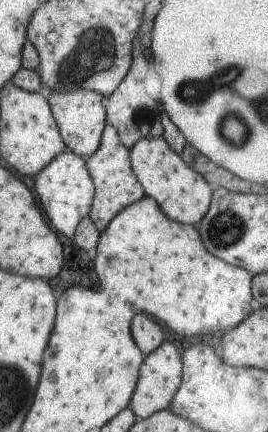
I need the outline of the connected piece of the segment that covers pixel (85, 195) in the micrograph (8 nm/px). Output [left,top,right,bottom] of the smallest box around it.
[31,152,95,238]

